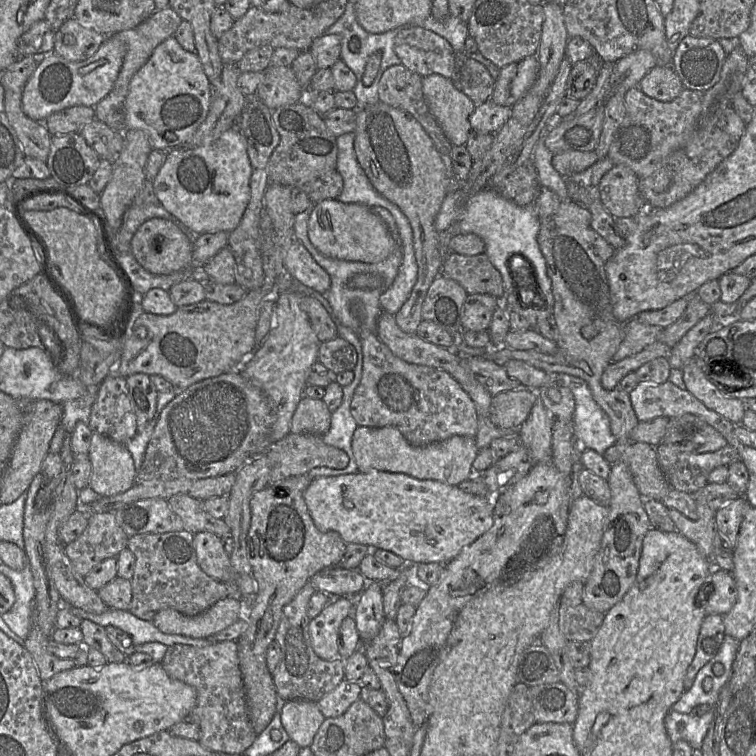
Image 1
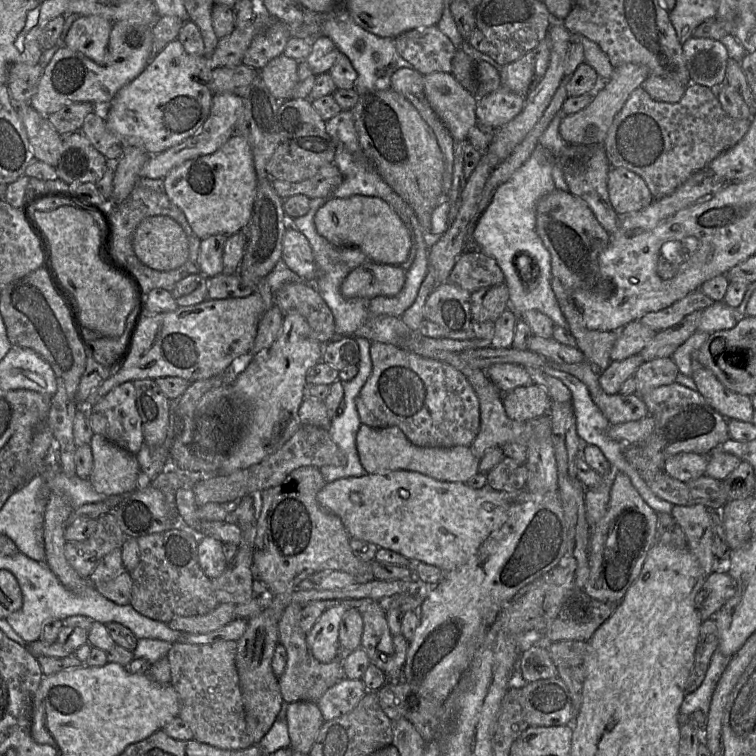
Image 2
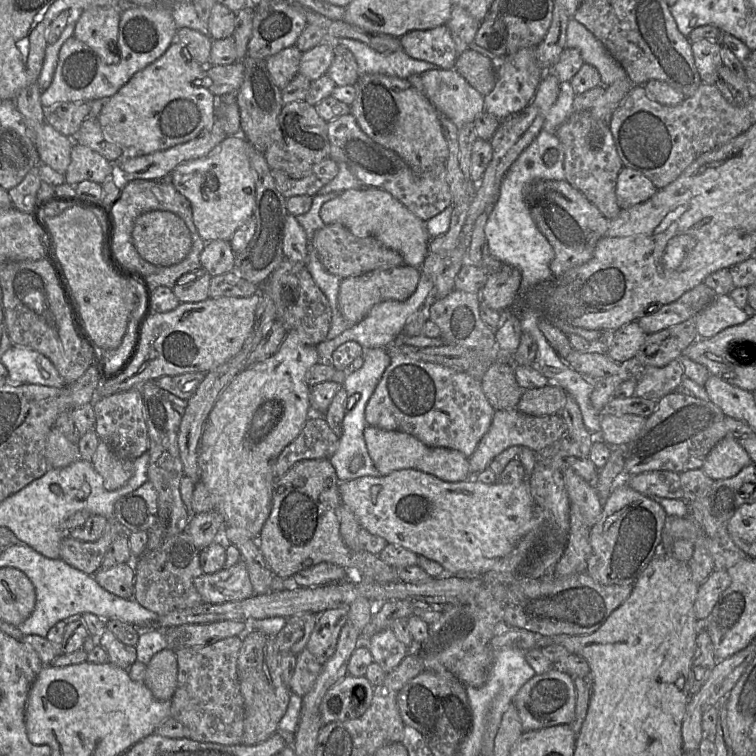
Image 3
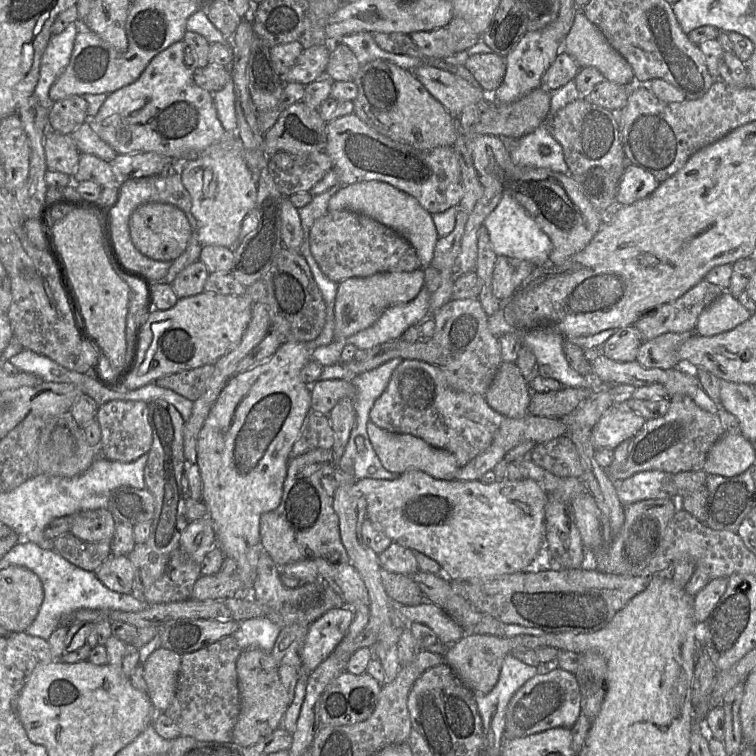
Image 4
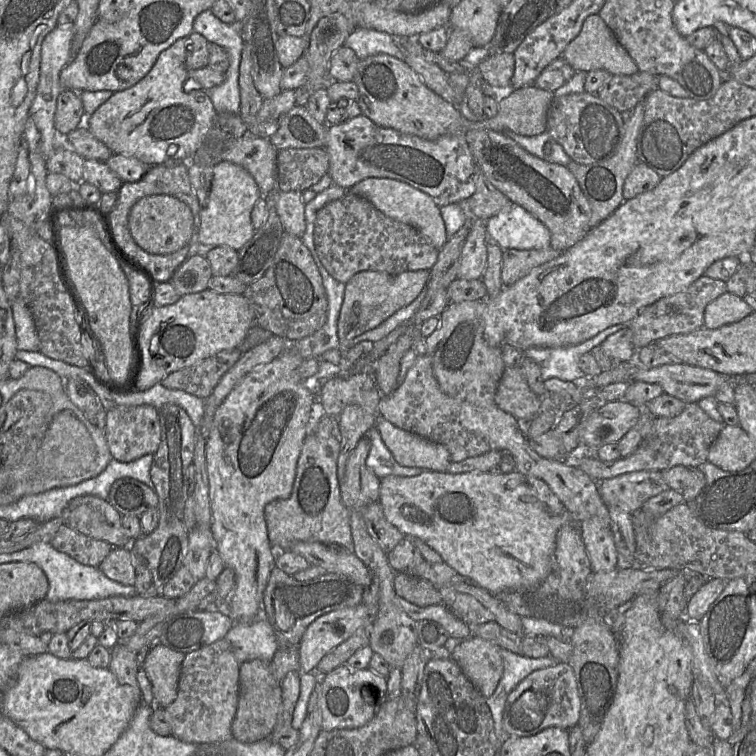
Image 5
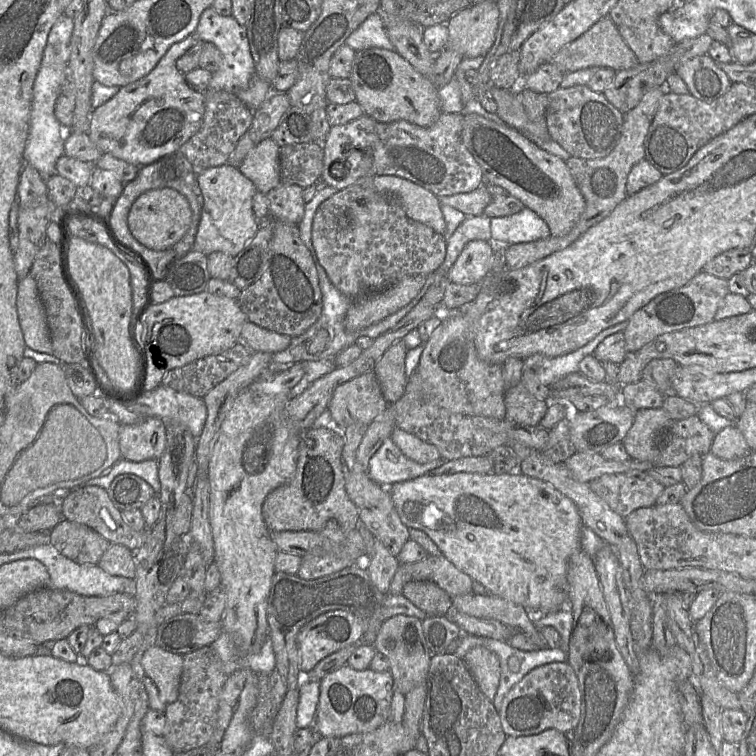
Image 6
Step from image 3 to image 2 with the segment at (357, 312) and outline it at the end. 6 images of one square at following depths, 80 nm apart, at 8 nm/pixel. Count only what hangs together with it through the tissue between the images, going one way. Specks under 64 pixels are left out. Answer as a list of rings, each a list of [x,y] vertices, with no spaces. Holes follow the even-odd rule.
[[[366,262],[353,269],[342,282],[341,293],[346,298],[373,299],[396,296],[403,288],[406,270],[399,265]]]

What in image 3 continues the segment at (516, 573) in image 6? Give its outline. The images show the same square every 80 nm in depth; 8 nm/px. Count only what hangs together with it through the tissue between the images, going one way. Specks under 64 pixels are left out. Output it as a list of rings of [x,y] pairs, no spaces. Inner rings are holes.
[[[402,469],[385,476],[363,476],[354,480],[344,481],[339,483],[338,489],[341,503],[353,512],[361,528],[368,530],[371,534],[384,538],[388,544],[399,545],[414,552],[418,556],[421,555],[439,563],[444,568],[446,575],[456,577],[481,577],[484,573],[492,570],[497,564],[503,561],[513,551],[518,541],[529,530],[535,506],[528,482],[528,476],[524,482],[517,484],[500,484],[497,482],[493,484],[484,484],[476,481],[475,478],[469,478],[461,482],[447,482],[419,470]]]

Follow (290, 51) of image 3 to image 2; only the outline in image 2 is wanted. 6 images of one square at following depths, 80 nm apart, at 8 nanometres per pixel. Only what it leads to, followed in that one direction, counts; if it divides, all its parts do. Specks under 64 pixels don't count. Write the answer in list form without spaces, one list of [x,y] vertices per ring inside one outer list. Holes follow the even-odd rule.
[[[281,54],[259,71],[270,93],[280,102],[293,97],[298,81],[298,63],[296,59]]]

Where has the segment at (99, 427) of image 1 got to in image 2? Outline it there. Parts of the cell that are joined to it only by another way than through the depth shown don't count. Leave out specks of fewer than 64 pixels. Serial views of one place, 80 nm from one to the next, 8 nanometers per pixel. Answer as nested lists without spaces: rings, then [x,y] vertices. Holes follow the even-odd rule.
[[[133,382],[116,386],[88,408],[94,433],[134,455],[138,453],[144,443],[144,435]]]

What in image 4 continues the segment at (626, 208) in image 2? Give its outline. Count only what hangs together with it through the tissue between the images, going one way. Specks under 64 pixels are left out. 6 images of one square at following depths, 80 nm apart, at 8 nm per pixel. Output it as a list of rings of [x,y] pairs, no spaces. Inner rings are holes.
[[[626,165],[617,188],[616,207],[646,198],[659,185],[660,182],[652,174],[637,166]]]

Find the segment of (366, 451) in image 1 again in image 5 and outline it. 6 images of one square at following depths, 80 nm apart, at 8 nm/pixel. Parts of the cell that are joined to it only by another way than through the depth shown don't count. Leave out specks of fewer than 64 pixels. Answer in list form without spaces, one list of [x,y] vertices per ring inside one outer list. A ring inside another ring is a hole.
[[[377,416],[374,428],[401,466],[446,472],[452,462],[448,449],[442,444],[402,430],[381,416]]]

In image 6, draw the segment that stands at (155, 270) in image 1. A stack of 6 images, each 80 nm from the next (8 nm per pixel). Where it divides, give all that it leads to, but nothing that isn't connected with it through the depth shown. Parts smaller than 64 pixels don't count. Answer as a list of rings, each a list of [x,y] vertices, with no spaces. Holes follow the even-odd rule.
[[[157,188],[144,192],[132,204],[128,226],[133,236],[145,247],[165,250],[182,239],[190,227],[192,210],[188,199],[172,188]]]

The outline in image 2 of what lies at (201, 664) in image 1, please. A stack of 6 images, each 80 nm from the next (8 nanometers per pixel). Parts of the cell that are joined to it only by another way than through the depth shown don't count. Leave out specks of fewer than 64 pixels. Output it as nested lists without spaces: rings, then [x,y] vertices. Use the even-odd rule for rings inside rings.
[[[237,641],[196,645],[172,643],[167,653],[171,685],[178,694],[180,717],[193,732],[193,739],[223,750],[242,750],[252,745],[236,668]]]

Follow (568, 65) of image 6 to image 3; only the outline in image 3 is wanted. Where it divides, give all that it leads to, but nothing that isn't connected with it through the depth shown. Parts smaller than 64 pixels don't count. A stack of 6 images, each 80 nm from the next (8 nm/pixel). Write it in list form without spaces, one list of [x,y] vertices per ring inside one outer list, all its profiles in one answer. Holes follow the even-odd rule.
[[[574,18],[569,19],[566,47],[580,50],[583,62],[598,70],[601,85],[605,87],[628,77],[625,69],[613,58],[605,46]]]

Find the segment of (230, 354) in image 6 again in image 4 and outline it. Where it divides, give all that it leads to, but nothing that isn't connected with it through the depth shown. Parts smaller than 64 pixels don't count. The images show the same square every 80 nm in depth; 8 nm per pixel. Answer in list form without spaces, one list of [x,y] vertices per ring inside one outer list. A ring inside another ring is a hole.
[[[206,364],[198,368],[164,376],[157,379],[155,383],[194,402],[205,392],[207,380],[211,377],[213,370],[213,364]]]

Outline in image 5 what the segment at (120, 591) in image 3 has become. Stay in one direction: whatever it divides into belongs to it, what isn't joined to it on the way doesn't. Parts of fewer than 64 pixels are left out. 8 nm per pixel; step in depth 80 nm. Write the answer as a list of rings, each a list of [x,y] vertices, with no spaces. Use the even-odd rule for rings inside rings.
[[[114,547],[98,569],[113,581],[134,586],[135,567],[129,547]]]

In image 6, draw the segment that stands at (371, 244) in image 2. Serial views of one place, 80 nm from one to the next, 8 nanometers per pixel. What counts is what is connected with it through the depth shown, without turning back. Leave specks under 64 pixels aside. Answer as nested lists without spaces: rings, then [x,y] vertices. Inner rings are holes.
[[[394,175],[374,176],[377,192],[394,198],[404,209],[408,218],[431,227],[444,235],[446,222],[436,195],[426,188]]]

